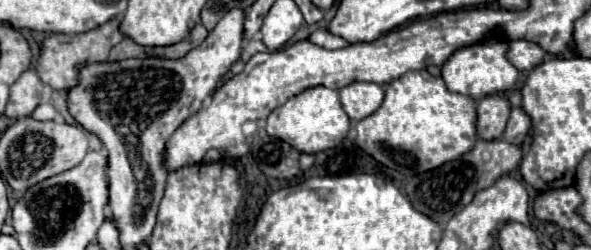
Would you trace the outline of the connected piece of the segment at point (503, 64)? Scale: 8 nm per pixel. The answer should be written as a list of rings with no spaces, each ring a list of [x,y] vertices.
[[[496,28],[482,42],[458,48],[442,66],[442,78],[448,86],[448,90],[472,96],[474,100],[480,100],[488,94],[498,94],[498,92],[512,90],[516,80],[518,80],[518,68],[506,56],[508,46],[510,46],[510,42],[506,40],[504,30]]]

